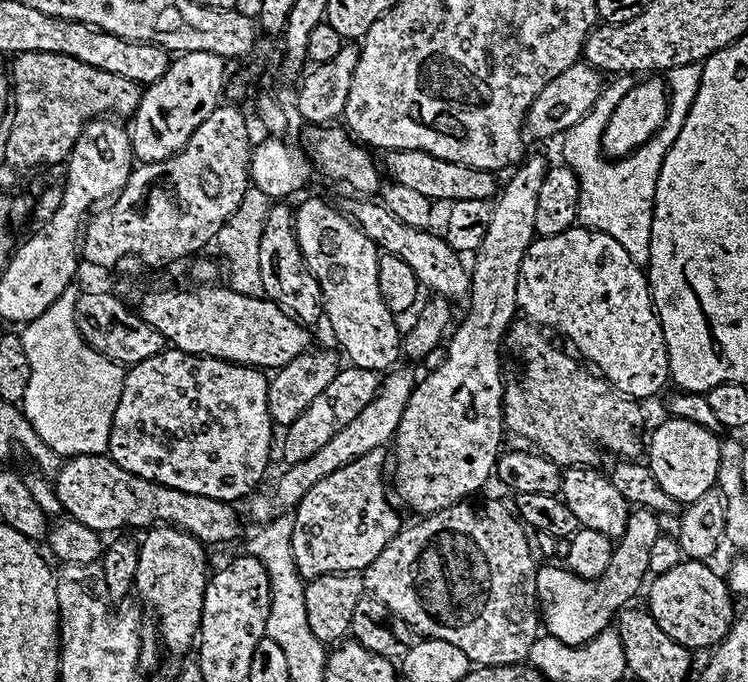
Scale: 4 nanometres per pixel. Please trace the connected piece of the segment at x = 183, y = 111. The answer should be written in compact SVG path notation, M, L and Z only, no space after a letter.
M186 52L177 55L162 74L162 78L143 89L140 105L130 117L130 139L132 141L132 155L137 161L145 164L162 162L174 153L181 152L194 130L210 118L210 114L221 103L222 93L225 91L226 75L224 76L226 60L212 52Z

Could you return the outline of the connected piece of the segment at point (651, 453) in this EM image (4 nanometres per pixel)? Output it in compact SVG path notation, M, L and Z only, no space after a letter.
M664 418L652 432L652 441L646 444L648 469L658 478L658 486L678 502L691 502L702 498L713 488L720 461L720 440L717 433L706 430L689 420Z

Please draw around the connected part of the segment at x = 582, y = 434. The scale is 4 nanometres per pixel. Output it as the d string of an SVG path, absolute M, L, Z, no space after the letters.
M520 318L513 323L512 327L506 333L506 344L513 348L514 351L520 355L520 360L524 363L524 377L521 380L516 380L507 385L504 389L504 428L507 431L512 431L514 435L521 436L524 440L529 440L529 445L535 446L540 455L550 458L555 464L561 466L592 466L597 463L596 461L596 448L605 448L608 452L621 452L621 457L636 458L642 452L642 440L640 444L640 435L644 432L644 416L640 413L641 405L637 401L623 396L621 392L617 392L603 376L597 374L591 367L585 366L575 355L567 356L560 348L555 348L554 345L548 344L544 348L543 340L545 333L541 331L537 325L529 322L527 319Z

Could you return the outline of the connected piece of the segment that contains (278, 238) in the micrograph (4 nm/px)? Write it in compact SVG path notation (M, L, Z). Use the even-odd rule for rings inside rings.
M273 203L262 226L261 241L258 242L258 270L262 270L262 290L267 299L274 301L297 324L312 326L322 316L320 287L306 266L304 255L300 253L296 242L293 209L284 204L287 203Z

